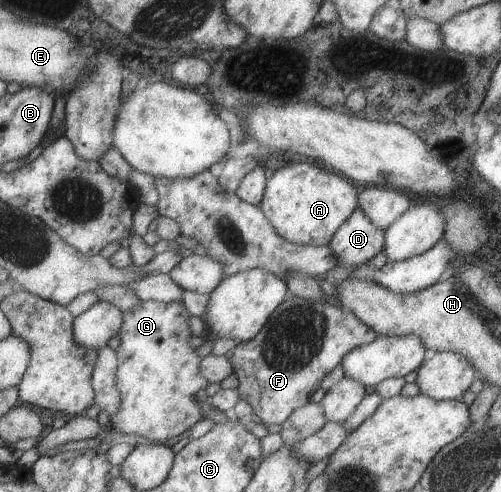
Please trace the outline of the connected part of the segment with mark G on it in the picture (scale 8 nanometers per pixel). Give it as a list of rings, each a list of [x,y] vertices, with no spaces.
[[[141,301],[123,313],[123,323],[117,337],[120,339],[117,354],[116,386],[121,396],[119,411],[111,416],[111,425],[122,434],[138,435],[158,444],[172,444],[179,436],[201,421],[202,403],[208,398],[206,388],[211,384],[201,375],[201,357],[191,347],[189,312],[178,302]]]

